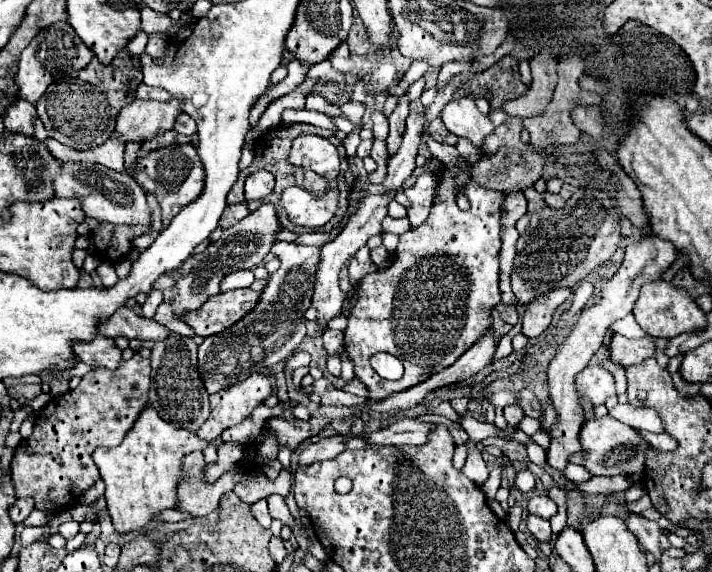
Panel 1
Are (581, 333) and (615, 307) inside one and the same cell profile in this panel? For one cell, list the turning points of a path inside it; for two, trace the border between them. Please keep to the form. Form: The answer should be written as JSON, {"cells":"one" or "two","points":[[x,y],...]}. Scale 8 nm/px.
{"cells":"one","points":[[597,316]]}

